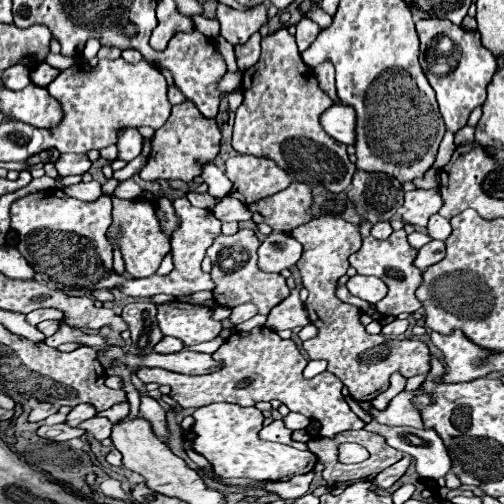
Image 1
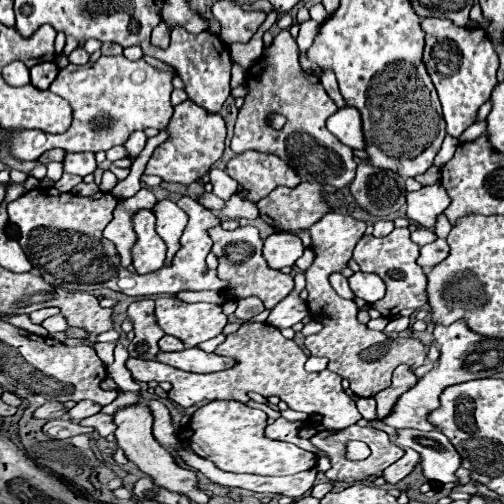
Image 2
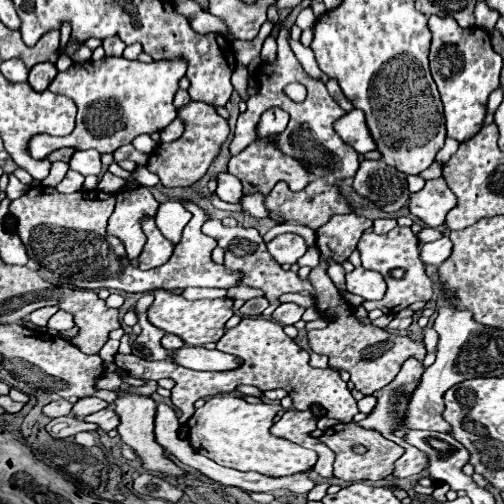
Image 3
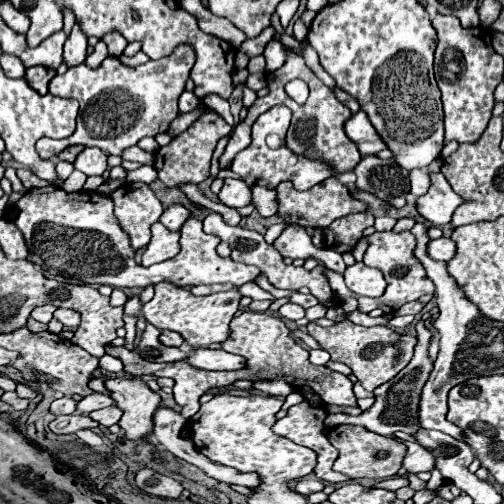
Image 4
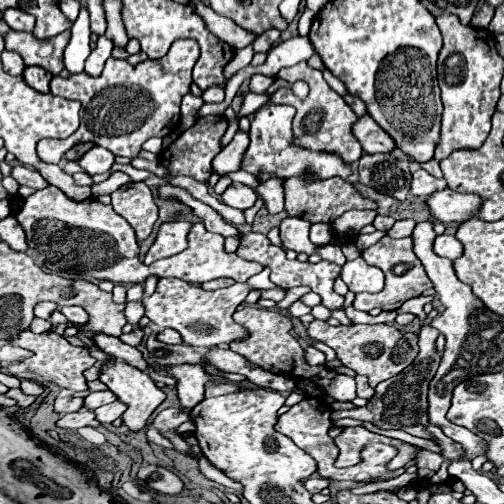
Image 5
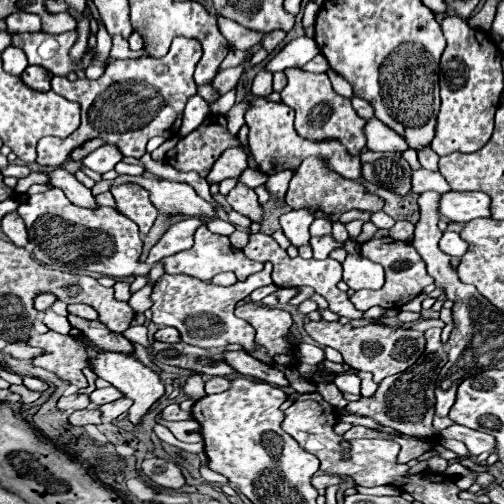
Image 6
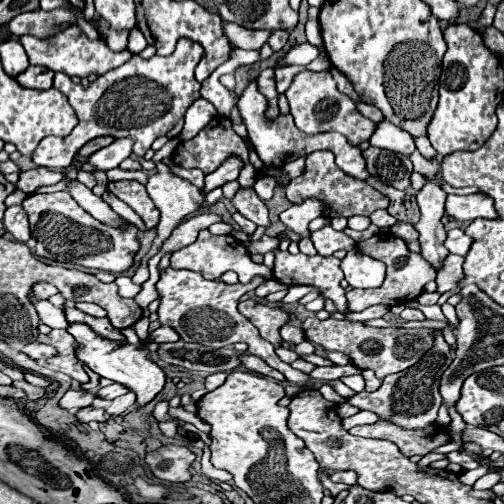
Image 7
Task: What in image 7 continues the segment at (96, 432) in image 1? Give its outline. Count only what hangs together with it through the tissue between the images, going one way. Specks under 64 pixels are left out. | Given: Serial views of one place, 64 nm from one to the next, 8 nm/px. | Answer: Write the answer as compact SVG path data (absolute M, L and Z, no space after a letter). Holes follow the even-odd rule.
M128 392L128 394L118 396L116 400L112 400L112 404L108 406L106 412L108 412L110 416L120 416L120 414L128 412L130 408L134 408L134 404L136 404L136 394L134 394L134 392Z

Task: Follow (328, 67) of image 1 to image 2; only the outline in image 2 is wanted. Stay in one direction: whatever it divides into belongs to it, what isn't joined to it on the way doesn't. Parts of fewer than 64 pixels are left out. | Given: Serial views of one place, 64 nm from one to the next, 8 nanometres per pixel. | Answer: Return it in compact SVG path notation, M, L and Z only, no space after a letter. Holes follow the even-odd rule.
M322 72L322 74L320 74L320 80L322 80L322 86L324 86L324 90L328 92L328 96L336 102L336 106L338 106L338 108L344 108L346 102L344 102L344 98L342 98L340 90L338 90L338 82L336 82L334 72Z

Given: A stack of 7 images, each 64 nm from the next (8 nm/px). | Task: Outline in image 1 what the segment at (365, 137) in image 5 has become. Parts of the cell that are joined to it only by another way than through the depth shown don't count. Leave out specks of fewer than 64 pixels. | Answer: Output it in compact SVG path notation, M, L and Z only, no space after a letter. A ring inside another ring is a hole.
M334 104L320 118L324 130L342 144L356 144L356 112L350 106Z

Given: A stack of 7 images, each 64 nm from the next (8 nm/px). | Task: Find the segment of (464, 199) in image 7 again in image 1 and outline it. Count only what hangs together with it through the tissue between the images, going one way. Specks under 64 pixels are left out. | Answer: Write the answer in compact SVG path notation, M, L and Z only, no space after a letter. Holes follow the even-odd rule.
M438 188L412 190L412 192L406 192L404 198L406 200L404 200L402 218L416 228L426 228L430 216L436 214L444 206L444 200Z

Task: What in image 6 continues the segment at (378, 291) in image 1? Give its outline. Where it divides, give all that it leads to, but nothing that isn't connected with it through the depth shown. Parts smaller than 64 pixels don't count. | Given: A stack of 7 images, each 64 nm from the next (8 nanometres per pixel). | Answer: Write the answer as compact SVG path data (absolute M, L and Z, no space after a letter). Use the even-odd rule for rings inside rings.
M348 254L344 260L344 282L352 290L378 290L384 284L384 268L360 254Z

